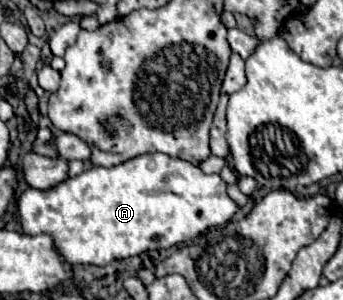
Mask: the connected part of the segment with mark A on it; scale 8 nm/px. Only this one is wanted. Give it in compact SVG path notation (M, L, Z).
M143 154L113 168L93 166L75 178L67 178L51 190L25 190L17 202L25 234L51 234L57 252L67 264L105 266L147 250L167 250L181 242L195 240L211 226L225 226L237 212L227 194L227 182L219 174L205 174L199 166L167 154Z

